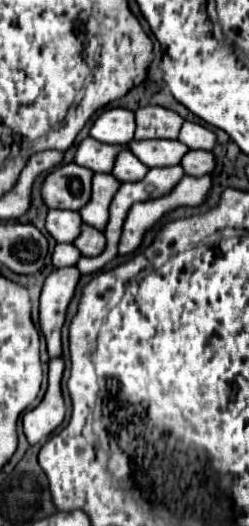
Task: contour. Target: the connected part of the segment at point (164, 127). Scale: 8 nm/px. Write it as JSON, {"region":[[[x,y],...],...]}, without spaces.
{"region":[[[145,106],[135,110],[135,140],[145,140],[145,138],[171,138],[175,140],[179,134],[179,128],[183,124],[183,118],[167,110],[163,106]]]}

